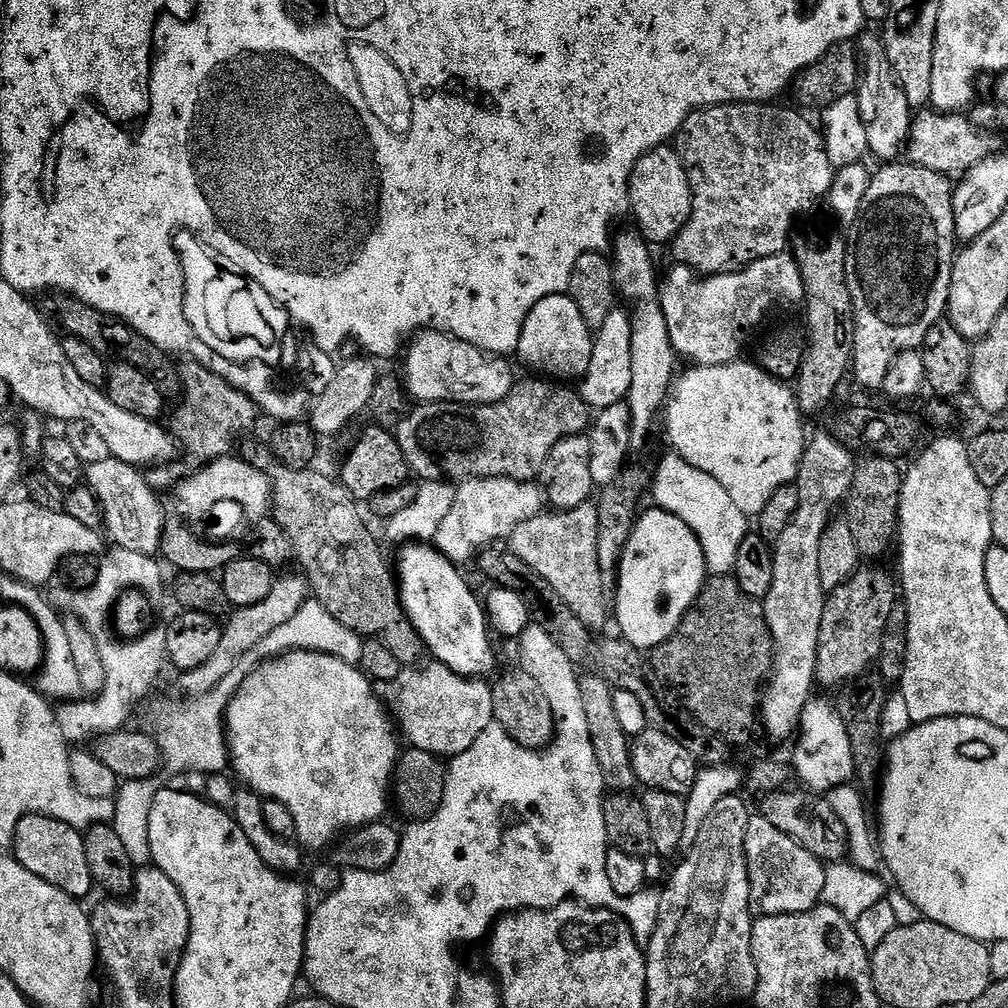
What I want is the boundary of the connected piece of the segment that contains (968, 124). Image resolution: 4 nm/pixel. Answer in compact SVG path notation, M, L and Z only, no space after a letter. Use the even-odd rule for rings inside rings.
M921 111L912 120L910 132L912 140L914 136L914 150L909 161L917 167L947 176L964 174L980 160L992 156L1001 149L999 135L996 132L987 132L973 124L965 115L957 113Z

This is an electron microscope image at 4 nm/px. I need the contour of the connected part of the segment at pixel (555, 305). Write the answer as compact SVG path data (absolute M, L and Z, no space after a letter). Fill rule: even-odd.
M561 294L542 298L532 307L530 314L524 320L515 355L520 356L522 363L529 364L536 371L533 373L555 378L560 382L568 382L571 376L576 376L576 378L583 377L588 371L588 367L591 366L594 339L593 329L588 329L588 324L584 321L584 318L586 318L586 312L579 307L571 295Z

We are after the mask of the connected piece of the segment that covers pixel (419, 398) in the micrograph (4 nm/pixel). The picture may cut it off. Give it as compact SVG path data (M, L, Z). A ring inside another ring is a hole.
M421 329L409 342L404 388L417 403L486 405L504 400L506 387L501 359L489 358L473 344L436 329Z

